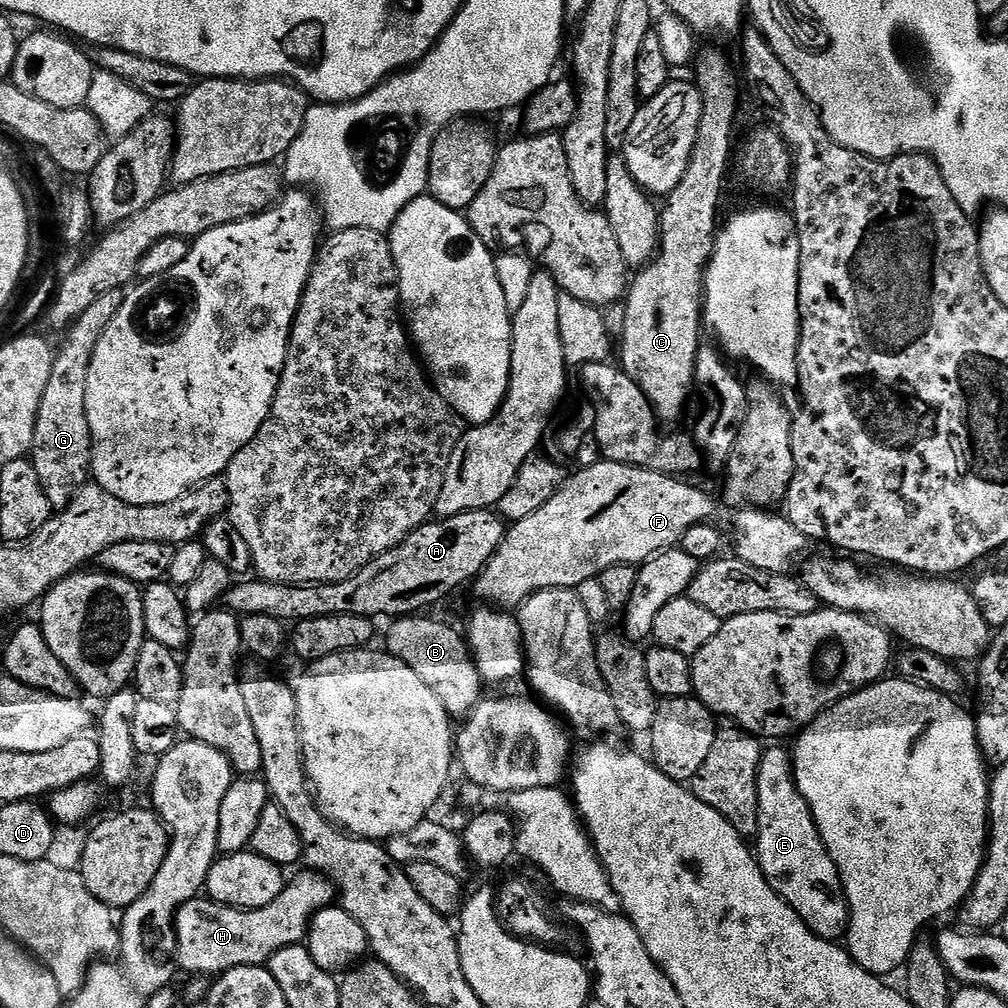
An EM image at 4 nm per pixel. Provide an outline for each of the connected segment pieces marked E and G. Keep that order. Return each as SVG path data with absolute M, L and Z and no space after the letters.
M784 748L763 749L760 765L756 767L756 793L758 794L758 830L754 837L754 855L760 863L766 882L806 922L815 936L824 940L839 941L848 931L848 899L840 881L840 871L834 866L830 854L816 829L810 806L796 785L794 760Z
M121 290L102 294L102 298L98 298L98 302L89 306L67 329L63 337L65 340L61 342L60 348L58 344L52 357L50 382L46 382L46 390L36 415L30 459L46 498L56 510L68 505L76 491L90 480L92 431L86 418L86 377L90 375L90 358L94 358L94 346L98 346L102 330L110 326L110 318L118 314L124 297L125 293Z

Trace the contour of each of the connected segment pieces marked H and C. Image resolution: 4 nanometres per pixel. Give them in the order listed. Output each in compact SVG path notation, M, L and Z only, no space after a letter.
M303 870L284 885L282 894L267 906L257 908L231 908L215 904L207 898L186 902L176 912L175 963L188 974L215 978L221 972L229 972L238 966L267 965L268 959L286 946L304 944L308 925L322 910L333 907L338 893L328 877L320 872Z
M720 48L699 49L694 61L694 83L702 98L702 118L698 122L698 138L686 166L686 174L674 190L667 193L668 200L659 209L660 242L656 255L631 277L623 301L624 329L618 332L619 367L646 394L657 421L676 420L684 412L688 399L694 396L695 360L702 345L700 339L700 320L702 324L702 293L704 290L704 270L712 256L712 247L716 244L716 233L720 216L720 195L724 192L724 179L734 160L734 140L736 115L740 112L740 80L738 68Z

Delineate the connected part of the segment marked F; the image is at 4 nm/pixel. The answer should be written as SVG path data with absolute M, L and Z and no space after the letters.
M603 458L597 459L597 464L592 464L589 468L584 468L581 472L576 472L565 479L564 485L556 491L554 496L550 498L550 502L546 502L546 506L542 506L542 510L538 510L538 514L530 514L530 518L522 518L522 522L511 525L505 531L504 540L498 546L498 550L490 558L490 562L484 567L483 572L476 577L474 587L476 592L481 596L481 601L487 602L489 605L495 606L500 610L516 610L524 601L529 600L536 592L541 592L547 588L571 588L575 590L580 583L586 582L588 579L597 579L602 570L606 570L610 566L618 566L619 564L641 565L645 560L650 560L658 553L664 551L665 548L677 547L682 538L682 534L686 534L686 530L690 530L690 526L695 524L703 524L711 521L712 515L716 512L716 504L703 492L700 488L691 488L688 484L683 484L683 479L673 478L671 475L662 472L651 472L648 468L635 468L629 464L619 464L613 460Z

